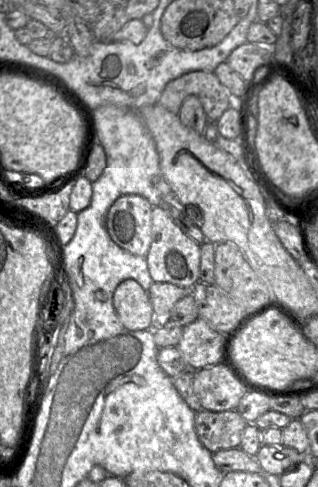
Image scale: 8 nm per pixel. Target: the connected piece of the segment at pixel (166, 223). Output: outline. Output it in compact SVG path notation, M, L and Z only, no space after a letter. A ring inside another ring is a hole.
M152 208L151 220L152 241L145 259L152 280L192 289L199 282L201 245L187 236L162 208Z

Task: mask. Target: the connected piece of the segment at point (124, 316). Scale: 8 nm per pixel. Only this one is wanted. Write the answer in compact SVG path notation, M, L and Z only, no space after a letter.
M122 281L115 289L113 305L118 318L128 330L152 329L152 302L148 292L137 281Z

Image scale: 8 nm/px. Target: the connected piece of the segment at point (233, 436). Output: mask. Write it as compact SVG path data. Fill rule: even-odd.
M237 410L196 412L195 429L200 442L212 453L239 448L249 423Z

